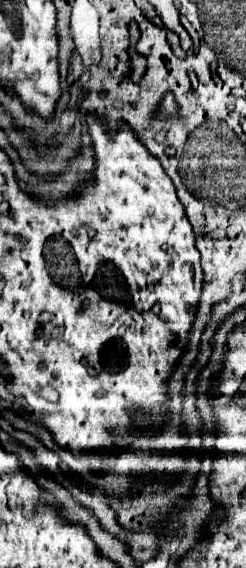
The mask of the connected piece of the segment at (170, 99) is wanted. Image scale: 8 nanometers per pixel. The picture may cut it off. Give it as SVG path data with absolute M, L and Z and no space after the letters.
M167 93L167 95L163 97L163 101L161 101L161 109L159 109L159 115L169 117L169 119L177 117L177 103L175 103L175 97L173 97L171 93Z

